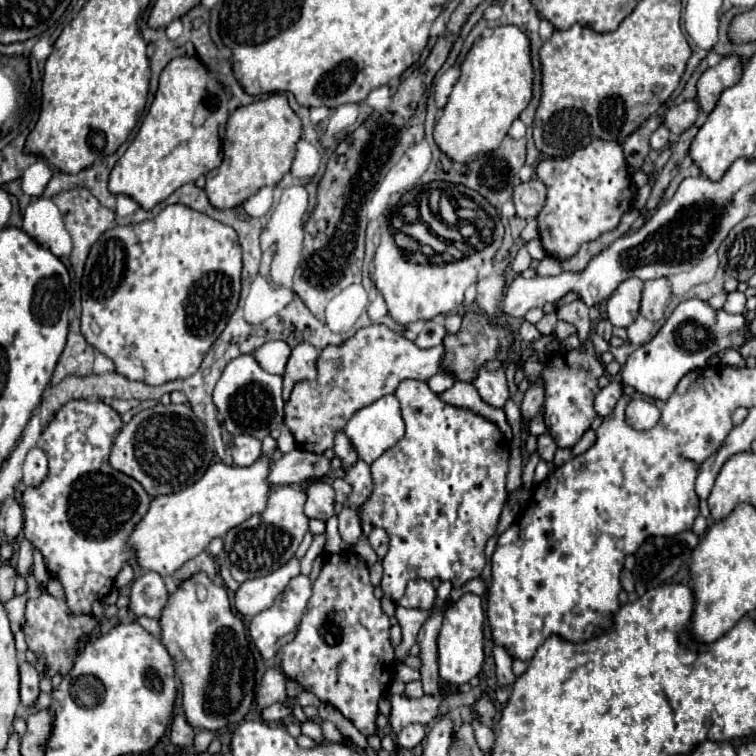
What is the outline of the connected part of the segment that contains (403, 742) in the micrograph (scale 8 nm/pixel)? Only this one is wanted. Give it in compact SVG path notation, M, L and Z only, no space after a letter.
M408 724L396 734L396 742L400 748L412 750L414 746L418 746L424 740L424 736L426 736L426 728L422 724Z

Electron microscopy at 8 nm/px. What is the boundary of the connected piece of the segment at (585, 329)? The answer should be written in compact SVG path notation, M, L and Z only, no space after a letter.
M576 300L570 302L566 306L562 306L558 310L558 318L564 322L570 322L576 326L580 340L586 340L586 336L590 334L590 318L588 318L588 306L584 306L584 302Z

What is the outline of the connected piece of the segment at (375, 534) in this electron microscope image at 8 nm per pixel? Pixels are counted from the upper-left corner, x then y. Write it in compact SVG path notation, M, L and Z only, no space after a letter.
M374 528L372 534L368 536L370 540L370 546L372 550L378 554L378 558L384 558L384 554L388 552L388 546L390 546L390 536L384 528Z

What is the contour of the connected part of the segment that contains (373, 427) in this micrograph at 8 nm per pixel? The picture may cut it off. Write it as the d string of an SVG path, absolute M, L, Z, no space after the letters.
M388 394L376 400L374 404L360 408L344 426L344 434L350 438L358 458L364 460L366 464L372 464L384 450L392 448L404 436L404 422L400 416L400 406L398 406L396 396Z

